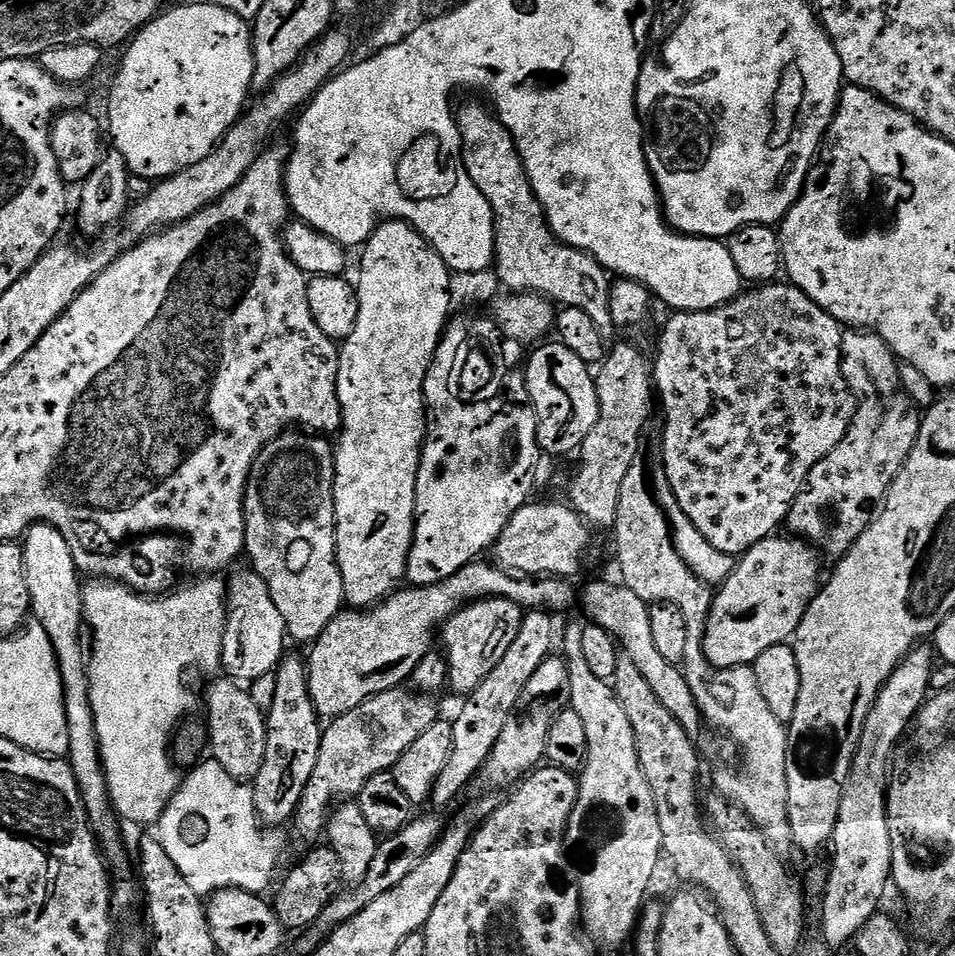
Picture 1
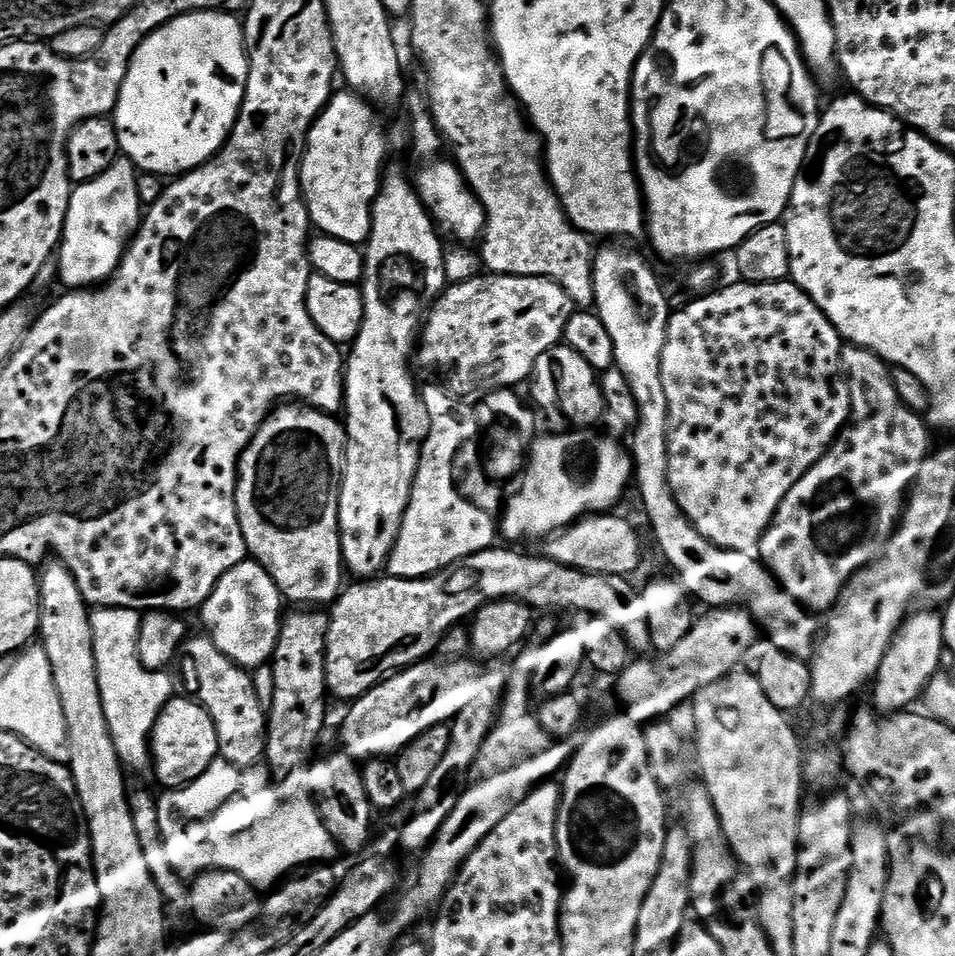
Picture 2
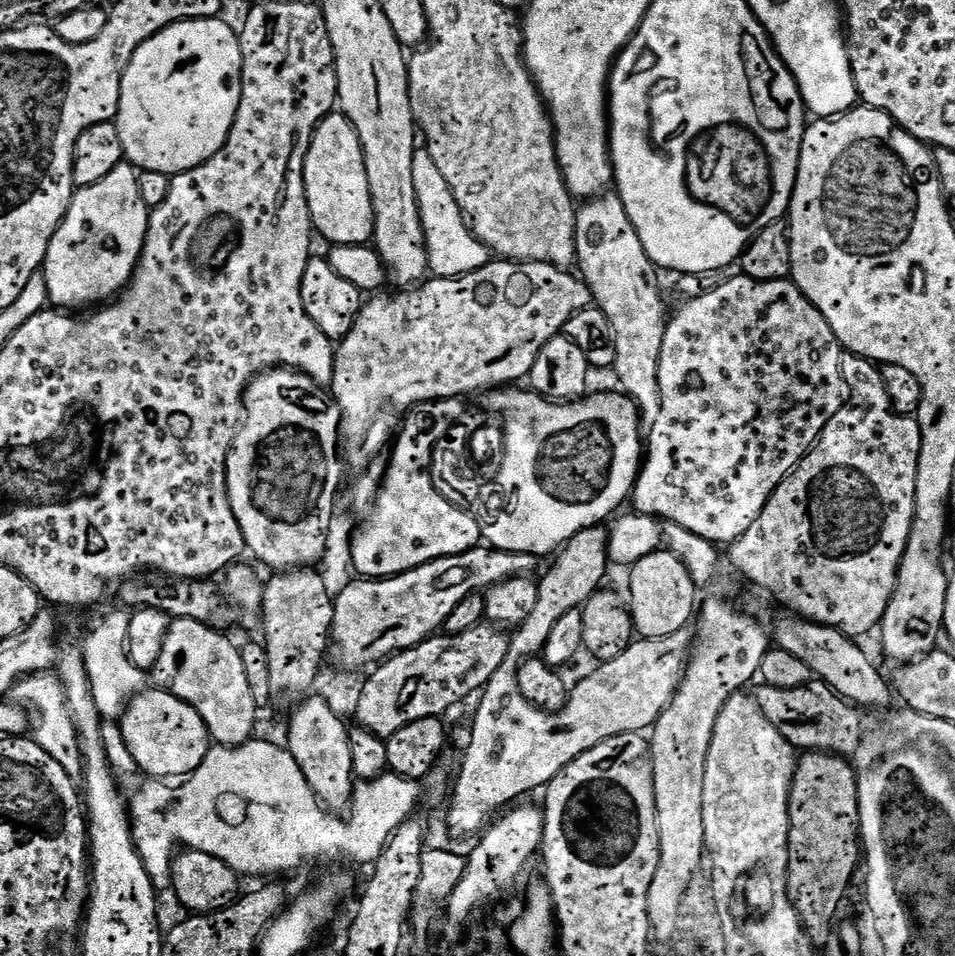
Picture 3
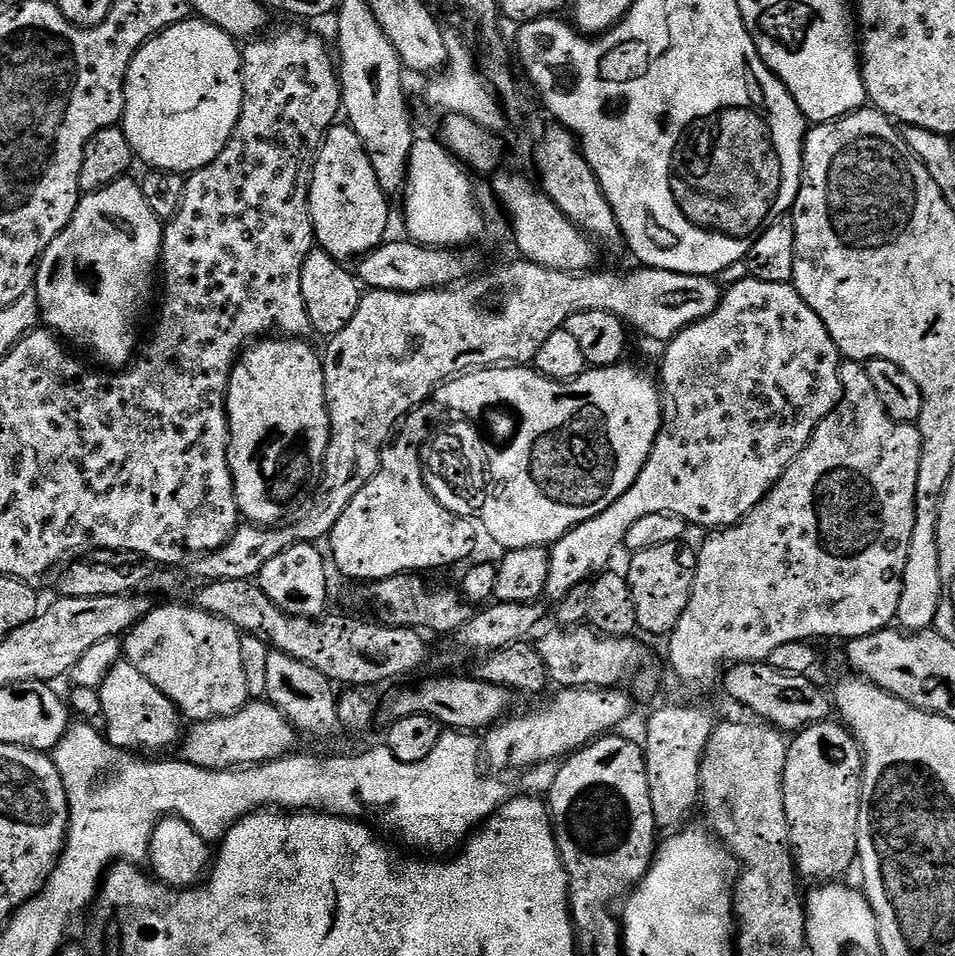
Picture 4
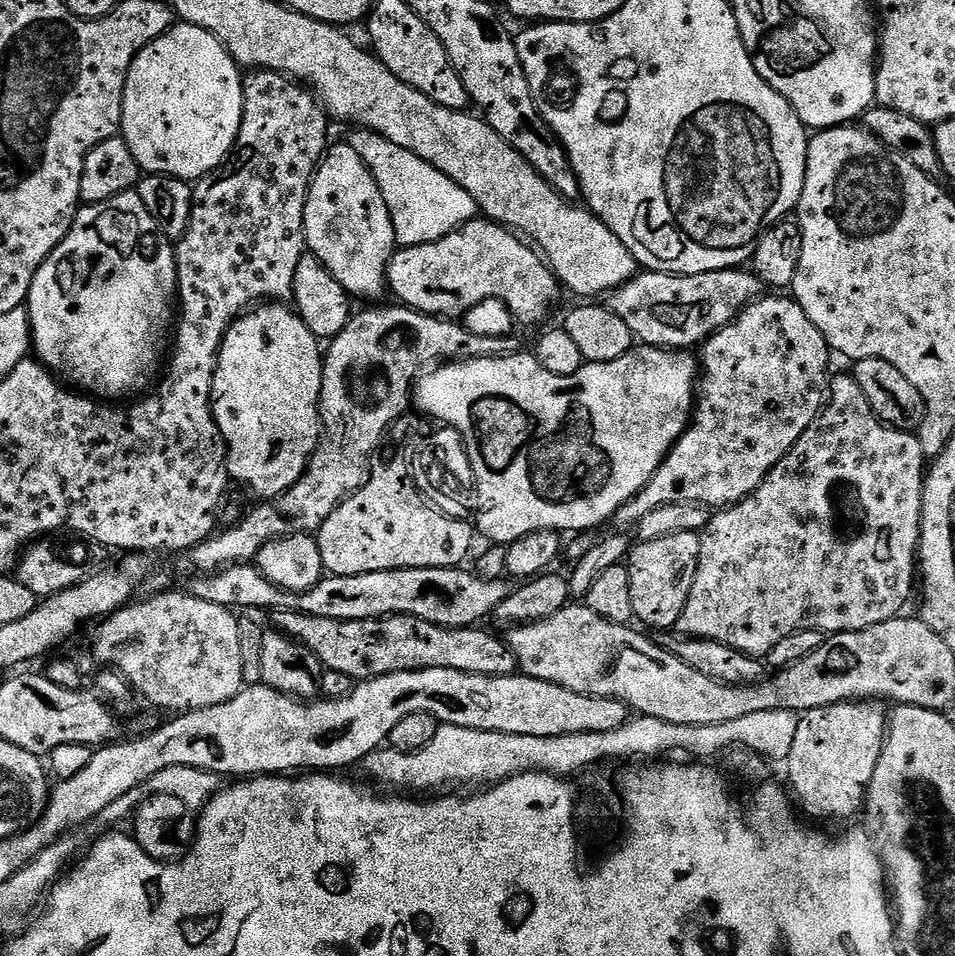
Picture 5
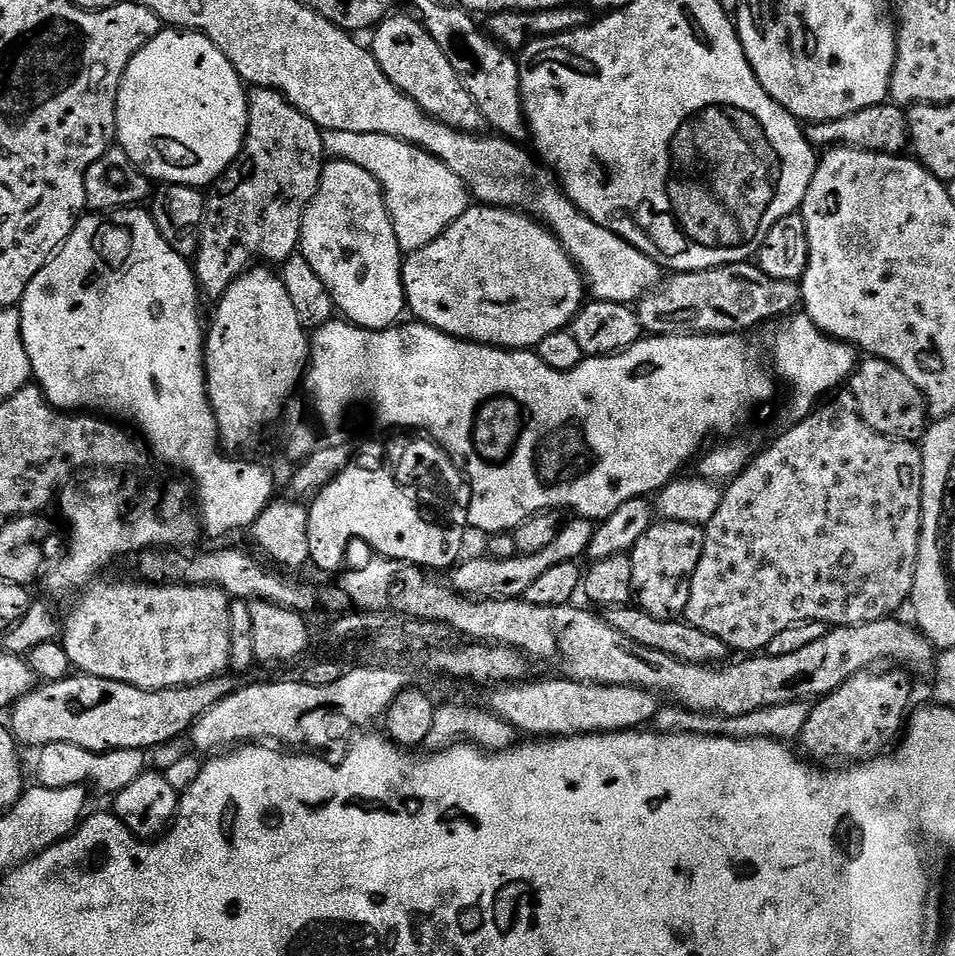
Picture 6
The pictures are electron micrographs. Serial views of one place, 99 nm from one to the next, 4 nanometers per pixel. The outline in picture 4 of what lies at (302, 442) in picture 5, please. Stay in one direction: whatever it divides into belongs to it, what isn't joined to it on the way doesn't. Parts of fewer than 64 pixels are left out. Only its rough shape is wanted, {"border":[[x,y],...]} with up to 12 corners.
{"border":[[300,338],[240,353],[228,468],[245,521],[284,526],[324,475],[324,365]]}

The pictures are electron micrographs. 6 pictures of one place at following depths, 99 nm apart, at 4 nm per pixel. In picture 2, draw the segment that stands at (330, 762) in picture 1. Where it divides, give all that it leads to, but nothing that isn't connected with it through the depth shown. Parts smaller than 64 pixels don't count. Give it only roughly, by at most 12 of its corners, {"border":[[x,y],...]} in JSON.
{"border":[[472,658],[421,660],[347,705],[343,755],[392,758],[474,698]]}

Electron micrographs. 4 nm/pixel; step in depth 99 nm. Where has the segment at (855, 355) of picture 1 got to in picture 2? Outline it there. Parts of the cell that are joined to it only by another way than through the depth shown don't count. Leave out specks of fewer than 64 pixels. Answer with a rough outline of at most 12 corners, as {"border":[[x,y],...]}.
{"border":[[845,347],[848,423],[759,559],[827,613],[880,555],[930,454],[893,369]]}

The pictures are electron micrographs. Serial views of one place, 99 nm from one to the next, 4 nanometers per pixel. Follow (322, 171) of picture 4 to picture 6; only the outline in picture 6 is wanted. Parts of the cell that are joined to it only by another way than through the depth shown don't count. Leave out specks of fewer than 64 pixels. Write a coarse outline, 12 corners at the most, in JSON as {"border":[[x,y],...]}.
{"border":[[325,163],[299,255],[349,324],[406,312],[380,184]]}

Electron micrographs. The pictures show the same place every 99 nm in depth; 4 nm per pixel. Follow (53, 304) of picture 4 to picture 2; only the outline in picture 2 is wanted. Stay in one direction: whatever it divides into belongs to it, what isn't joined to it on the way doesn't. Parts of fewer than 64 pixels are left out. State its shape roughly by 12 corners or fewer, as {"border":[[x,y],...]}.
{"border":[[121,158],[73,187],[58,249],[65,289],[103,285],[142,219]]}

